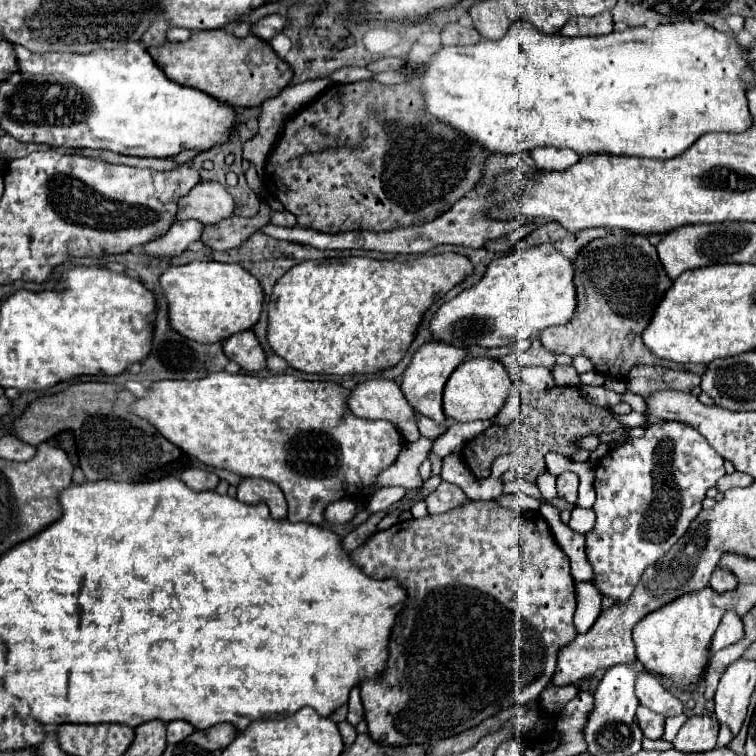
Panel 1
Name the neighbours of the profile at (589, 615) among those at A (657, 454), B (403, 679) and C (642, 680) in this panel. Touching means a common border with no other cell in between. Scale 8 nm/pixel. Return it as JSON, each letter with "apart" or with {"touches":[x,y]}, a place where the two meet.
{"A":{"touches":[596,588]},"B":{"touches":[574,610]},"C":"apart"}

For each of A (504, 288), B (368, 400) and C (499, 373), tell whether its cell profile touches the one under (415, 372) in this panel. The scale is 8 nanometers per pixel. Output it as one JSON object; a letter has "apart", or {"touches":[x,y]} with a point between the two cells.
{"A":{"touches":[450,343]},"B":{"touches":[407,399]},"C":{"touches":[443,389]}}

